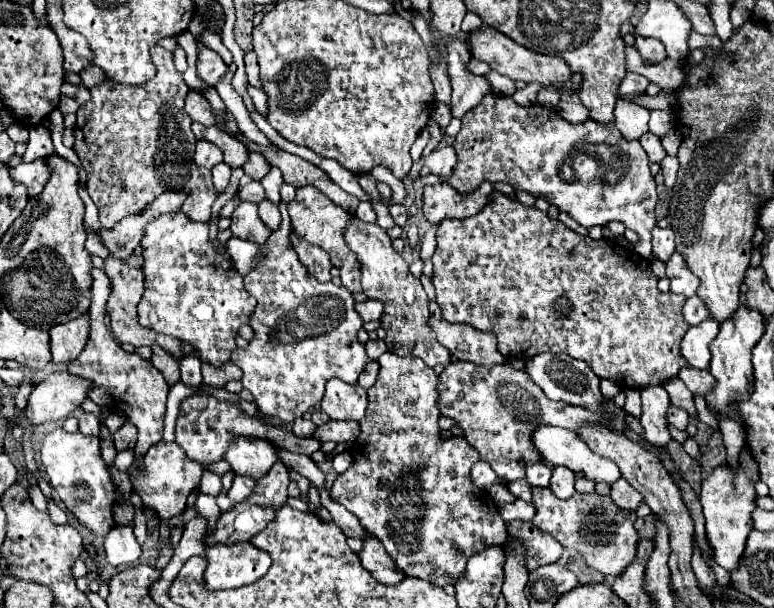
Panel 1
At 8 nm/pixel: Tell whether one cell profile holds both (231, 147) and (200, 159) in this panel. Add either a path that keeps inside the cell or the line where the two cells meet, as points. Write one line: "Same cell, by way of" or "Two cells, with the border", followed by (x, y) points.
Two cells, with the border (198, 140), (207, 140), (207, 142), (212, 142), (213, 144), (215, 144), (215, 146), (218, 146), (223, 151), (223, 162)

